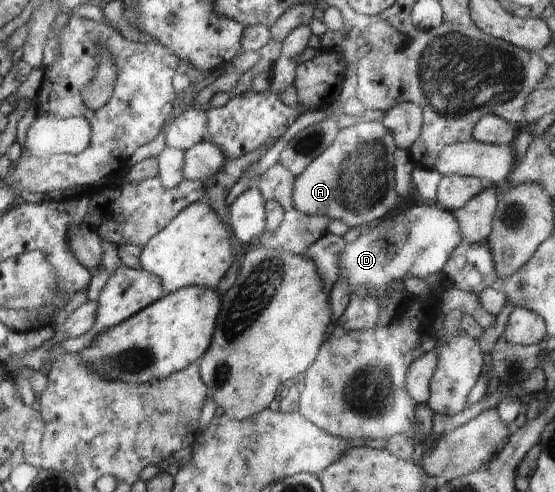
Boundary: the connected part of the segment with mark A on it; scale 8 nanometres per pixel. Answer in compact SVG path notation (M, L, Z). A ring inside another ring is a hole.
M372 121L358 123L346 129L339 129L336 139L326 147L300 175L295 177L292 201L302 215L324 215L331 221L342 221L348 228L362 227L362 223L372 223L384 219L398 203L398 193L394 185L394 145L391 131L383 123Z

